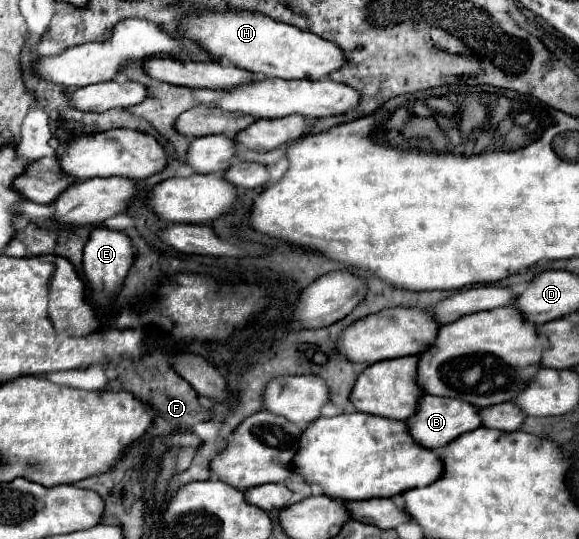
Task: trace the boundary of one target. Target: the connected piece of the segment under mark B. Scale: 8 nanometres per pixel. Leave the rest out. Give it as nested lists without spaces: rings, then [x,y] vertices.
[[[423,394],[419,404],[417,404],[417,412],[415,416],[411,416],[411,420],[407,420],[407,428],[411,432],[411,436],[429,450],[437,450],[443,448],[445,444],[449,444],[451,440],[459,438],[465,432],[471,432],[475,428],[481,426],[481,416],[479,416],[479,408],[463,402],[463,400],[447,400],[441,396],[431,394]]]

